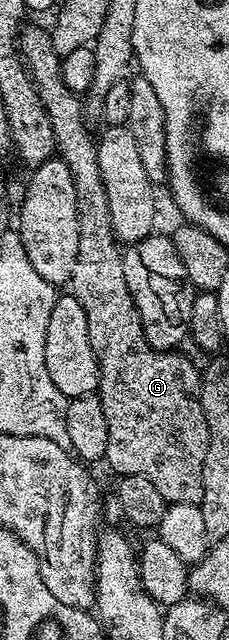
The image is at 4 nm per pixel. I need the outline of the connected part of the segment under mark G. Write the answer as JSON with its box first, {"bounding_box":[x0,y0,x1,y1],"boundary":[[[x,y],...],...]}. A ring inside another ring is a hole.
{"bounding_box":[20,27,208,504],"boundary":[[[25,27],[20,33],[20,58],[24,62],[25,68],[32,76],[32,81],[36,83],[38,98],[42,98],[42,106],[46,106],[46,114],[50,114],[50,126],[54,126],[54,138],[56,139],[56,150],[59,159],[66,161],[70,166],[70,172],[74,178],[74,194],[78,197],[78,262],[74,262],[74,274],[70,281],[70,295],[78,298],[82,302],[82,310],[86,310],[86,330],[90,330],[90,346],[96,355],[96,361],[100,367],[100,386],[98,395],[102,402],[102,410],[106,410],[106,426],[108,427],[108,445],[106,446],[106,464],[116,471],[117,477],[121,476],[145,476],[154,482],[154,487],[158,489],[158,494],[167,500],[169,504],[199,504],[204,487],[202,486],[202,466],[206,462],[206,450],[208,449],[208,427],[206,426],[206,414],[202,410],[200,401],[200,382],[202,379],[201,369],[195,368],[191,364],[193,361],[187,355],[183,356],[183,351],[173,350],[170,352],[158,352],[146,342],[146,334],[142,330],[142,322],[138,310],[134,306],[134,298],[130,294],[130,286],[126,286],[126,270],[122,270],[121,245],[116,239],[112,223],[110,222],[110,202],[106,202],[106,186],[102,186],[102,170],[98,170],[98,154],[96,153],[96,140],[88,133],[88,128],[84,125],[86,108],[82,103],[81,97],[70,90],[70,86],[64,84],[60,61],[62,57],[57,52],[52,51],[52,33],[47,27],[31,28]]]}

